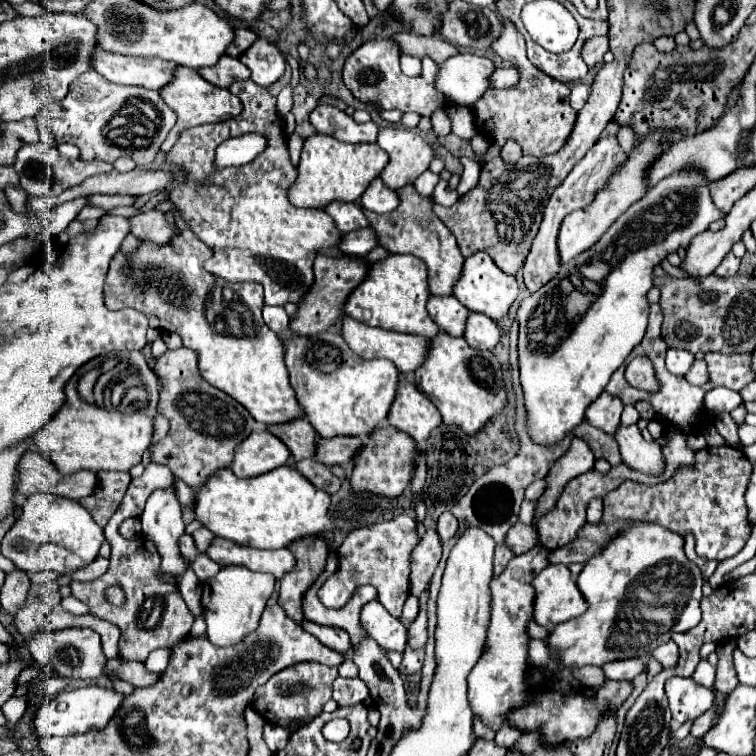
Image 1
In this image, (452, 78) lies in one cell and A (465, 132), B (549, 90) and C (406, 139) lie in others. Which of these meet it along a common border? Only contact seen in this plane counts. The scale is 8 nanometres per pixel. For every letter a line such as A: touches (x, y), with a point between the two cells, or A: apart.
A: touches (460, 105)
B: touches (481, 96)
C: apart

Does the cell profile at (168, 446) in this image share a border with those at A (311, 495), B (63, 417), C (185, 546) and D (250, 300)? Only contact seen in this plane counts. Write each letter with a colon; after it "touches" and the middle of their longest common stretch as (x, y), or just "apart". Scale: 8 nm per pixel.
A: touches (211, 476)
B: touches (158, 389)
C: apart
D: touches (217, 387)

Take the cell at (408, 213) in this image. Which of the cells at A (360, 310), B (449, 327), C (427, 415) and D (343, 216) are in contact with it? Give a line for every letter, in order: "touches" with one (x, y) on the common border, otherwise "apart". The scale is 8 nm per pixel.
A: touches (419, 259)
B: touches (442, 295)
C: apart
D: touches (367, 217)

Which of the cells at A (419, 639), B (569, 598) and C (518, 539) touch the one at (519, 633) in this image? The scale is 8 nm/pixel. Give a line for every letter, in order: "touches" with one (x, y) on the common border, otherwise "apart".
A: apart
B: touches (534, 591)
C: touches (528, 551)

